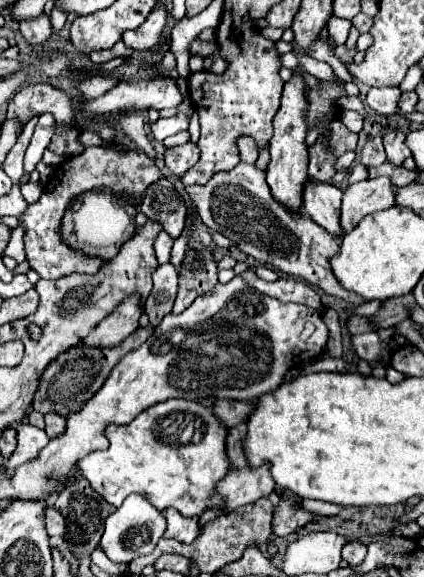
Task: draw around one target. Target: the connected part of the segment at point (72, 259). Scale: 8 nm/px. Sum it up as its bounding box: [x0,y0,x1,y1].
[19,147,161,279]

